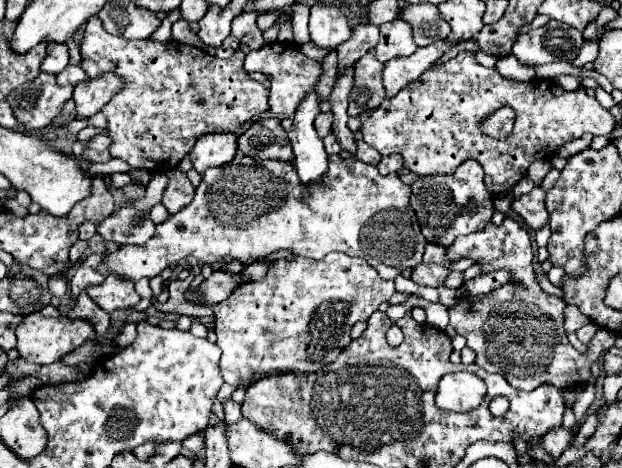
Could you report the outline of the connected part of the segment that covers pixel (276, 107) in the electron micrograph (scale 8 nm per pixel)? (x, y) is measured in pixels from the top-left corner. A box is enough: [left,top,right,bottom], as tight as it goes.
[245,42,321,118]

